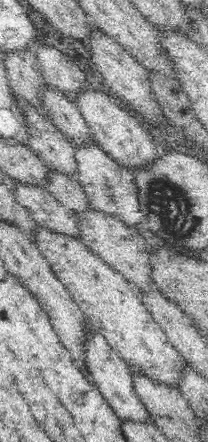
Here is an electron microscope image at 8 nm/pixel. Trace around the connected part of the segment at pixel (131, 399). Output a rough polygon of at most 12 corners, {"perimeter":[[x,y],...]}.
{"perimeter":[[88,324],[86,367],[121,421],[148,423],[131,368]]}

